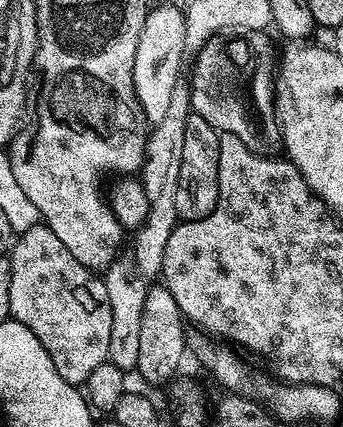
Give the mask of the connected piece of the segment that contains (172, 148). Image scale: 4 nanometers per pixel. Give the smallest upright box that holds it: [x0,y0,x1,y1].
[104,84,191,372]

